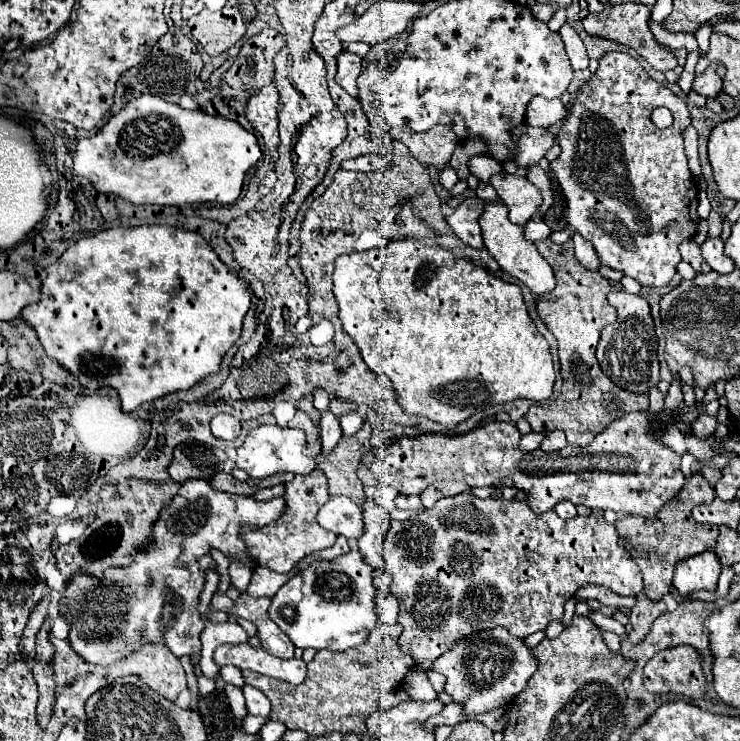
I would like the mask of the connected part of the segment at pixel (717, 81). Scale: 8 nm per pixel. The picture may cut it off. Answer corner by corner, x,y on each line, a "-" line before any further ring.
707,70
705,74
697,76
695,82
693,82
693,90
701,96
707,96
707,98
717,98
721,92
723,92
723,80
721,76
715,72
715,70

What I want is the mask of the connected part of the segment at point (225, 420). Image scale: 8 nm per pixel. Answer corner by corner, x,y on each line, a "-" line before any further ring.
219,414
211,420
211,432
221,440
235,440
241,434
241,422
229,414

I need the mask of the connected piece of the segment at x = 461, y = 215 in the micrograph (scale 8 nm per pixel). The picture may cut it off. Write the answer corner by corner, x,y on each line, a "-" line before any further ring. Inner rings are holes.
473,196
467,198
463,204
459,204
455,212
447,218
455,234
471,248
483,248
483,234
479,226
479,216
483,214
483,210
485,210
485,202

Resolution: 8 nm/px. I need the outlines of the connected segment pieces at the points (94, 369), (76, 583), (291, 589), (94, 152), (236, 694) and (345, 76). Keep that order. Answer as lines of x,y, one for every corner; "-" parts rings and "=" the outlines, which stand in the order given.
119,226
119,228
101,230
97,234
83,236
81,240
71,244
55,264
47,266
45,272
47,272
47,276
41,280
41,298
37,304
31,304
21,310
23,322
27,322
37,332
45,354
49,358
53,358
55,362
59,362
67,372
71,372
81,382
81,386
85,386
89,390
99,390
105,386
115,388
125,412
133,412
139,404
151,402
151,400
167,396
171,392
187,390
193,384
201,382
203,378
219,372
219,364
221,364
225,352
241,336
241,324
243,324
243,318
251,306
251,290
245,284
245,280
241,280
237,274
233,274
219,260
219,256
203,240
201,234
183,230
183,228
175,228
175,226
133,226
133,228
=
191,480
183,482
179,494
171,498
167,506
161,508
157,522
151,528
151,536
147,542
147,550
135,554
133,562
127,566
107,568
101,578
93,574
83,574
83,570
75,570
71,580
65,584
67,598
67,622
69,622
69,644
71,648
91,664
113,664
117,660
127,658
143,644
159,644
167,646
177,658
193,656
201,652
201,632
205,628
203,618
199,614
199,594
205,586
205,572
199,568
199,558
209,554
211,548
221,550
229,560
253,562
247,546
241,538
243,530
263,528
275,522
283,510
285,500
275,496
267,502
259,502
251,496
233,496
223,494
211,488
209,482
=
351,550
337,560
317,560
273,596
269,616
289,636
297,648
345,652
365,642
377,624
377,598
373,588
371,566
367,566
359,550
=
141,94
125,104
121,112
109,118
109,122
91,138
81,138
73,152
75,172
87,178
97,192
115,194
133,204
159,204
181,206
197,202
233,204
243,186
245,172
257,164
261,150
255,134
247,132
239,122
209,116
203,110
185,110
177,104
165,102
153,94
=
225,686
225,696
229,700
229,708
233,712
233,722
241,722
241,718
245,718
249,712
245,708
245,698
243,698
243,692
241,688
237,686
=
341,52
337,58
337,84
351,94
353,98
357,98
357,76
361,74
361,56
353,54
353,52

